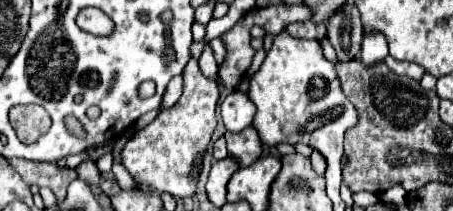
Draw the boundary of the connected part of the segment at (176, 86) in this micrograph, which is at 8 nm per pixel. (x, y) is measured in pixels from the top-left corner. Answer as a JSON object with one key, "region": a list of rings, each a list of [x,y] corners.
{"region":[[[182,74],[173,77],[164,94],[161,108],[169,109],[177,103],[183,91],[183,77]]]}

